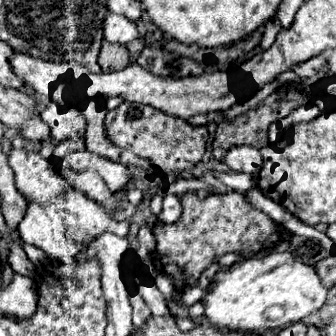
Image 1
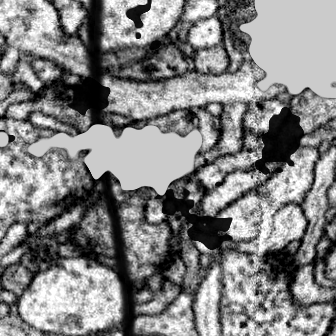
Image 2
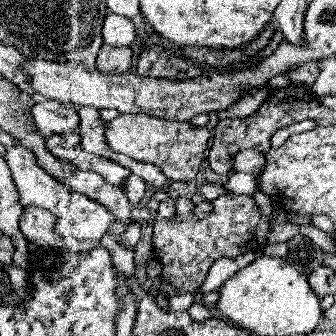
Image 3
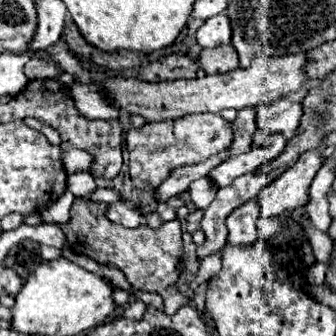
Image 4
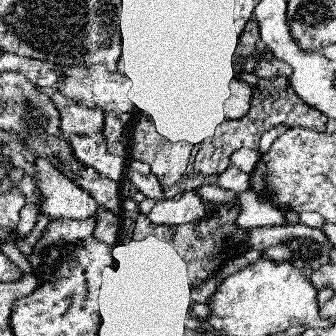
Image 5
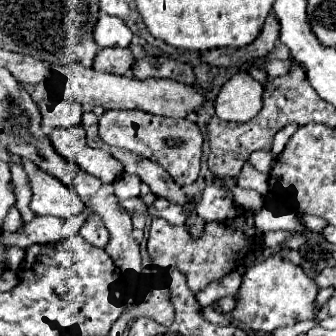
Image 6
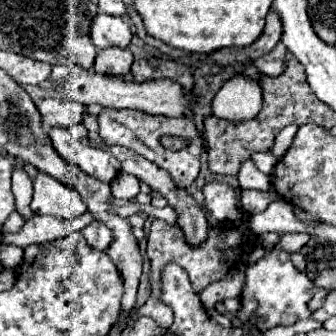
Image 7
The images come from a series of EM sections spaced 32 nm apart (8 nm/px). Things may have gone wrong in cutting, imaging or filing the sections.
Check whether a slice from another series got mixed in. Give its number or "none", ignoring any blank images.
none

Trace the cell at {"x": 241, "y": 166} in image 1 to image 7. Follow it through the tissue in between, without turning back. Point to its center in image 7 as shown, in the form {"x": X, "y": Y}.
{"x": 265, "y": 162}

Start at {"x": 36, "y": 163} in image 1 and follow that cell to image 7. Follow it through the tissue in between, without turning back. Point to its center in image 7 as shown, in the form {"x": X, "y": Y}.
{"x": 51, "y": 198}

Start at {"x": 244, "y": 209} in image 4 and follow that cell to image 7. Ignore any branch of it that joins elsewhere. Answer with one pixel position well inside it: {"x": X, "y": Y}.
{"x": 99, "y": 237}

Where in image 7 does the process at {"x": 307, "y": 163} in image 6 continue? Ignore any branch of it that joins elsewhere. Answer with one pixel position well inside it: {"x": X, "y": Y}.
{"x": 334, "y": 178}

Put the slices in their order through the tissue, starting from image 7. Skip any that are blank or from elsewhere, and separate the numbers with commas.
7, 6, 5, 4, 3, 2, 1

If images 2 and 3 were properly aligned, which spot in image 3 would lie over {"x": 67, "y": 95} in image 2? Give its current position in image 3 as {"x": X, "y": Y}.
{"x": 286, "y": 100}

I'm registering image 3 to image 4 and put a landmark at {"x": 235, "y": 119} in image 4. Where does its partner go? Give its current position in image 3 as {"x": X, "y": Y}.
{"x": 99, "y": 120}

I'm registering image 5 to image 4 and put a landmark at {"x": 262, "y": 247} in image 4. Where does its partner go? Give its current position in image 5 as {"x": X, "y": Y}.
{"x": 86, "y": 247}

